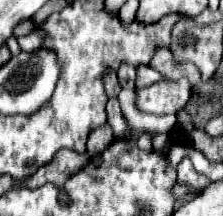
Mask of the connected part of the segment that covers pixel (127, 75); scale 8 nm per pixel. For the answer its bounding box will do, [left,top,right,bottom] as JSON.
[117,63,136,88]

